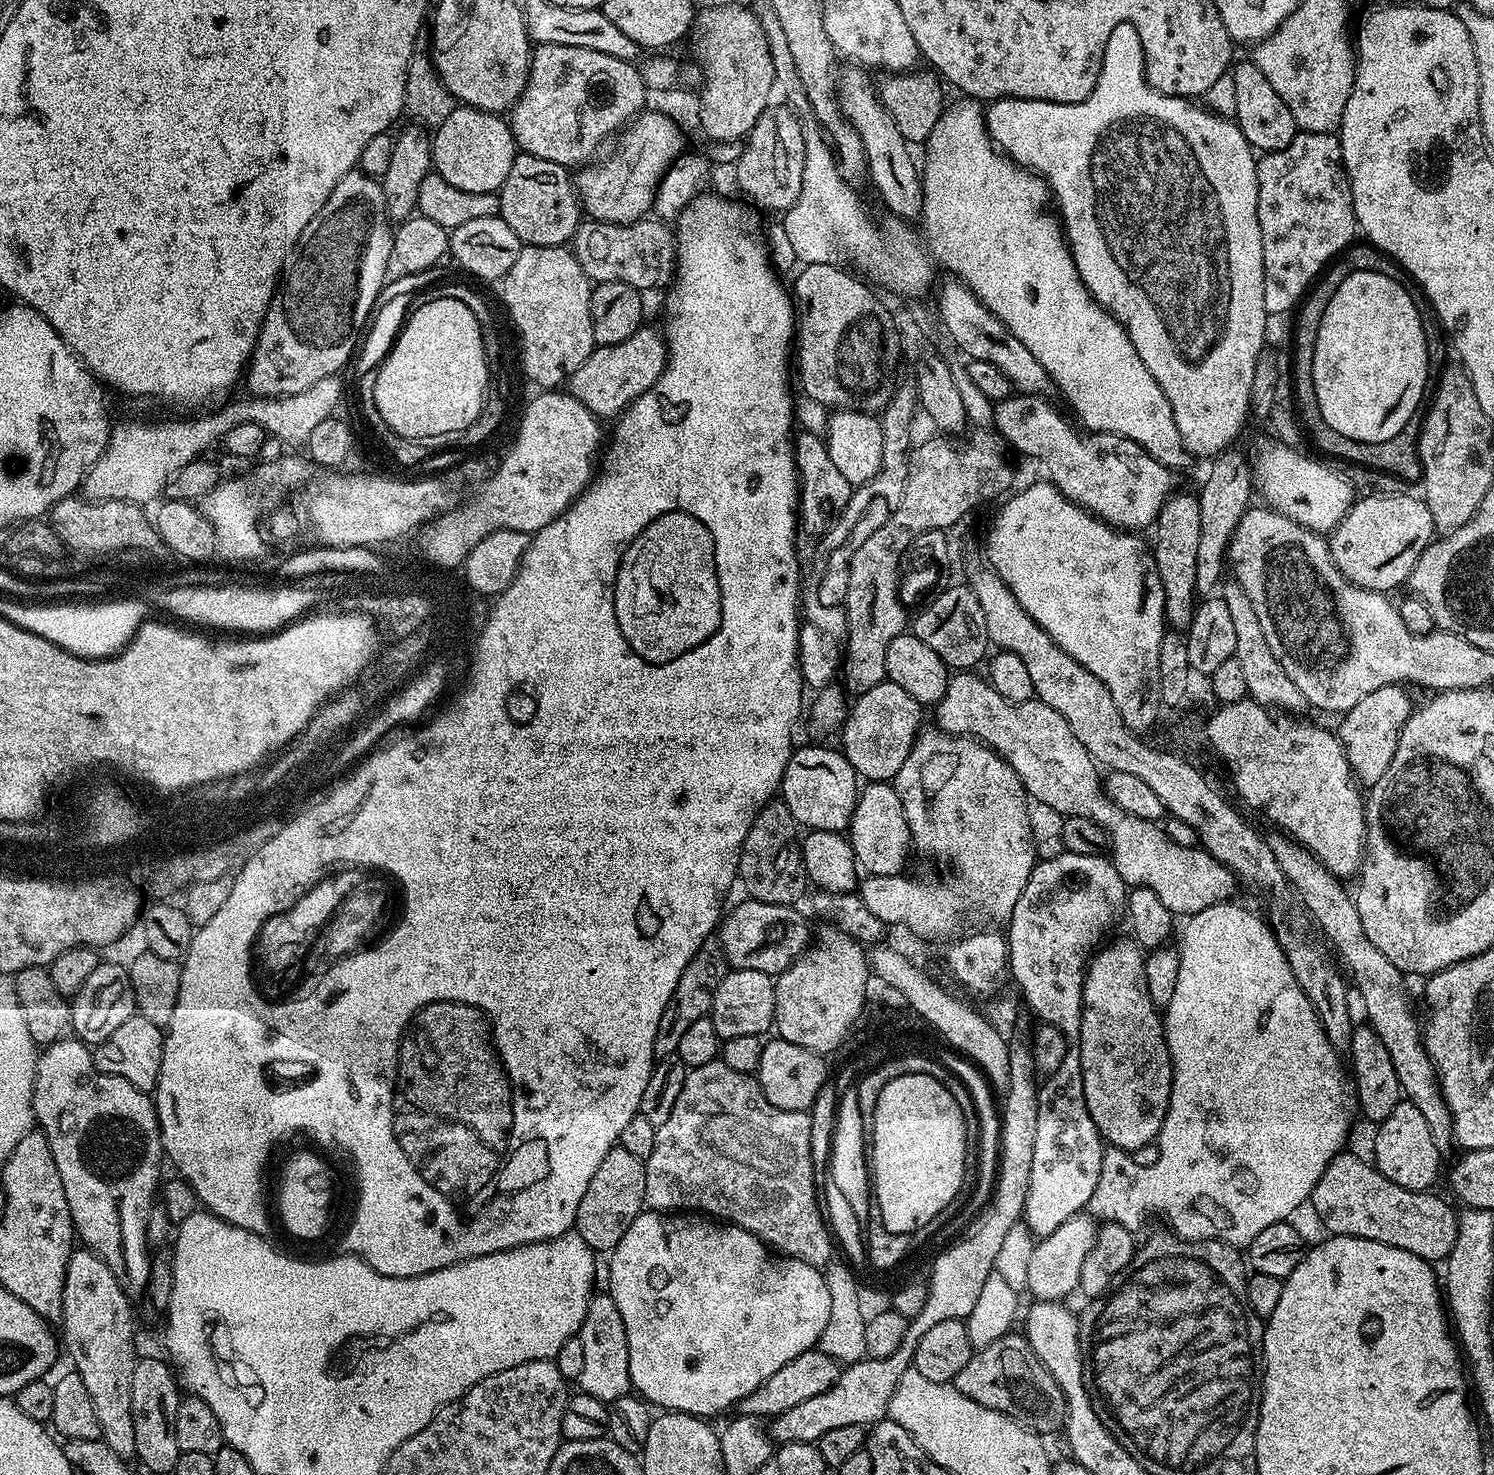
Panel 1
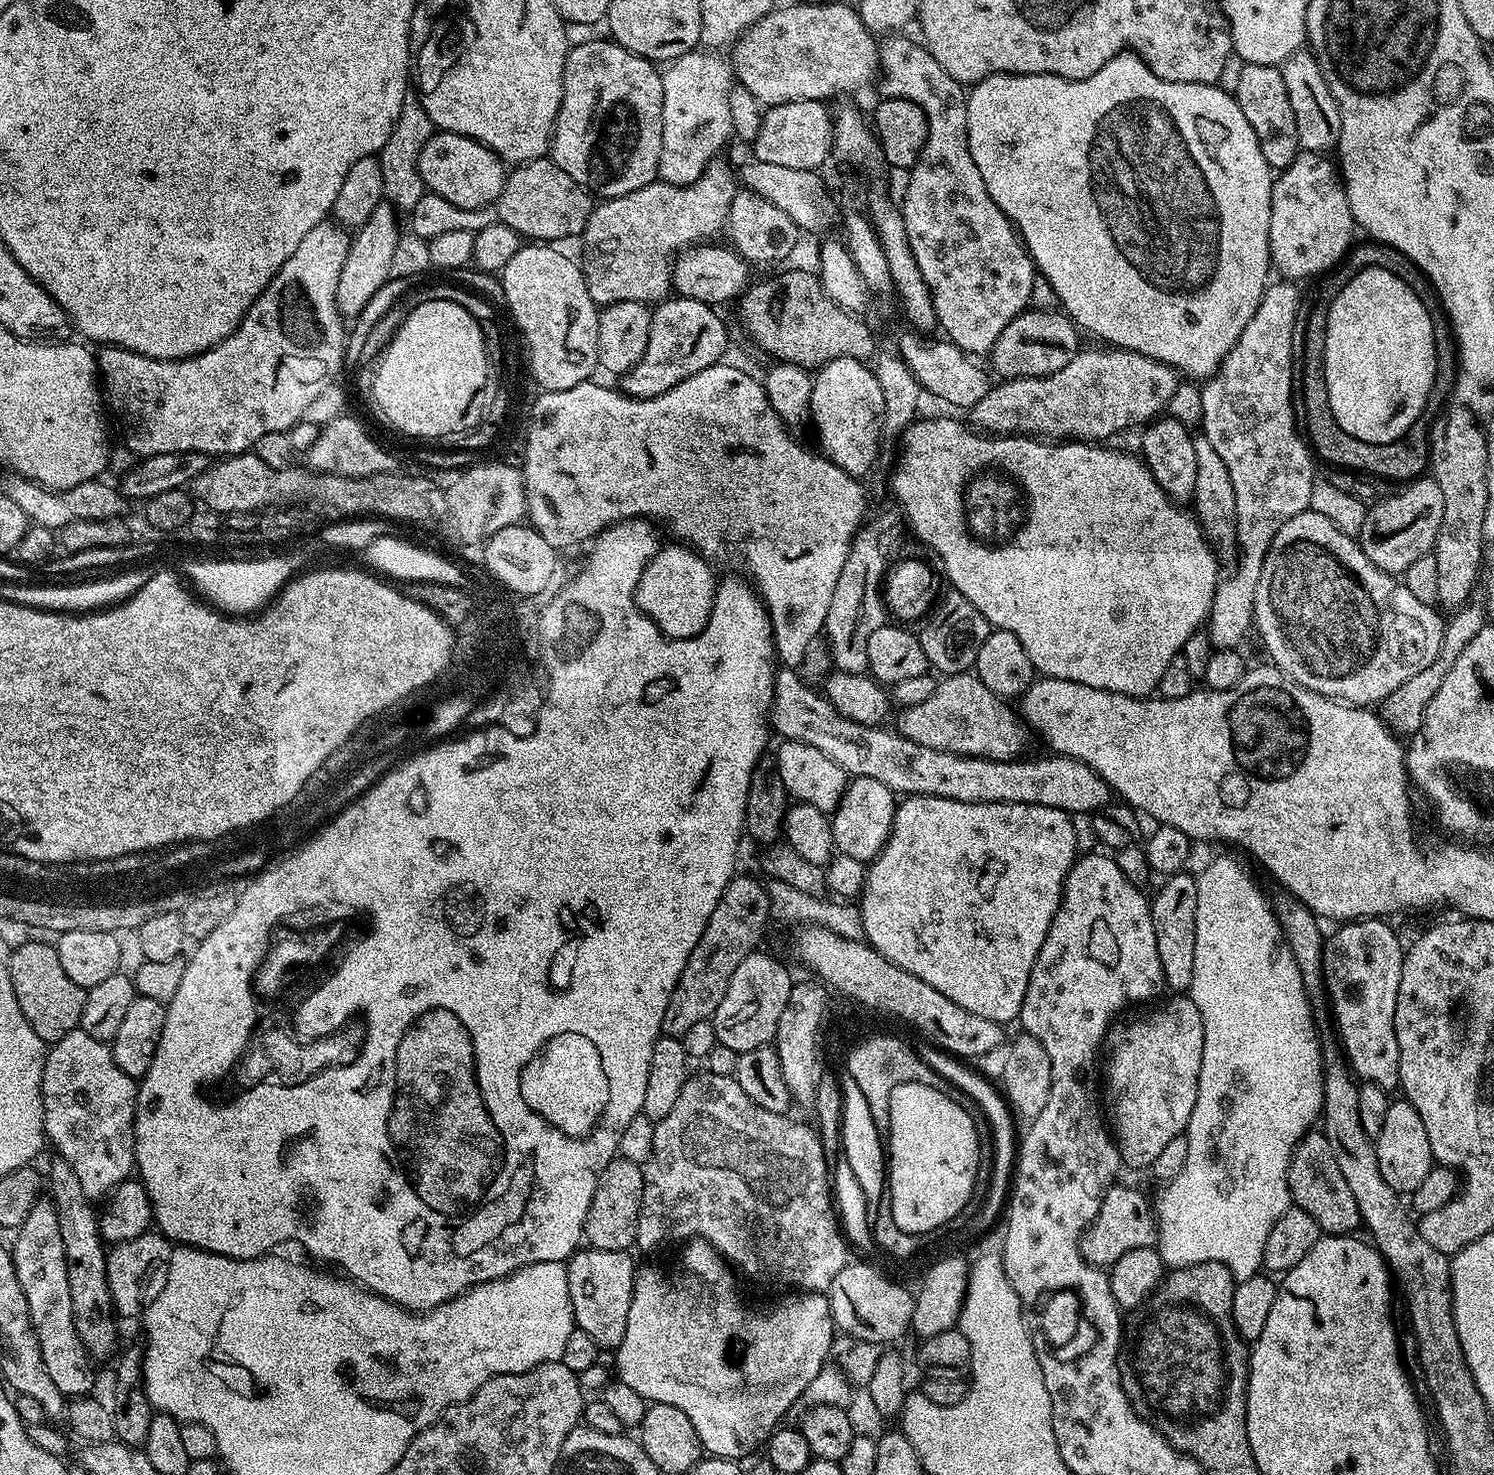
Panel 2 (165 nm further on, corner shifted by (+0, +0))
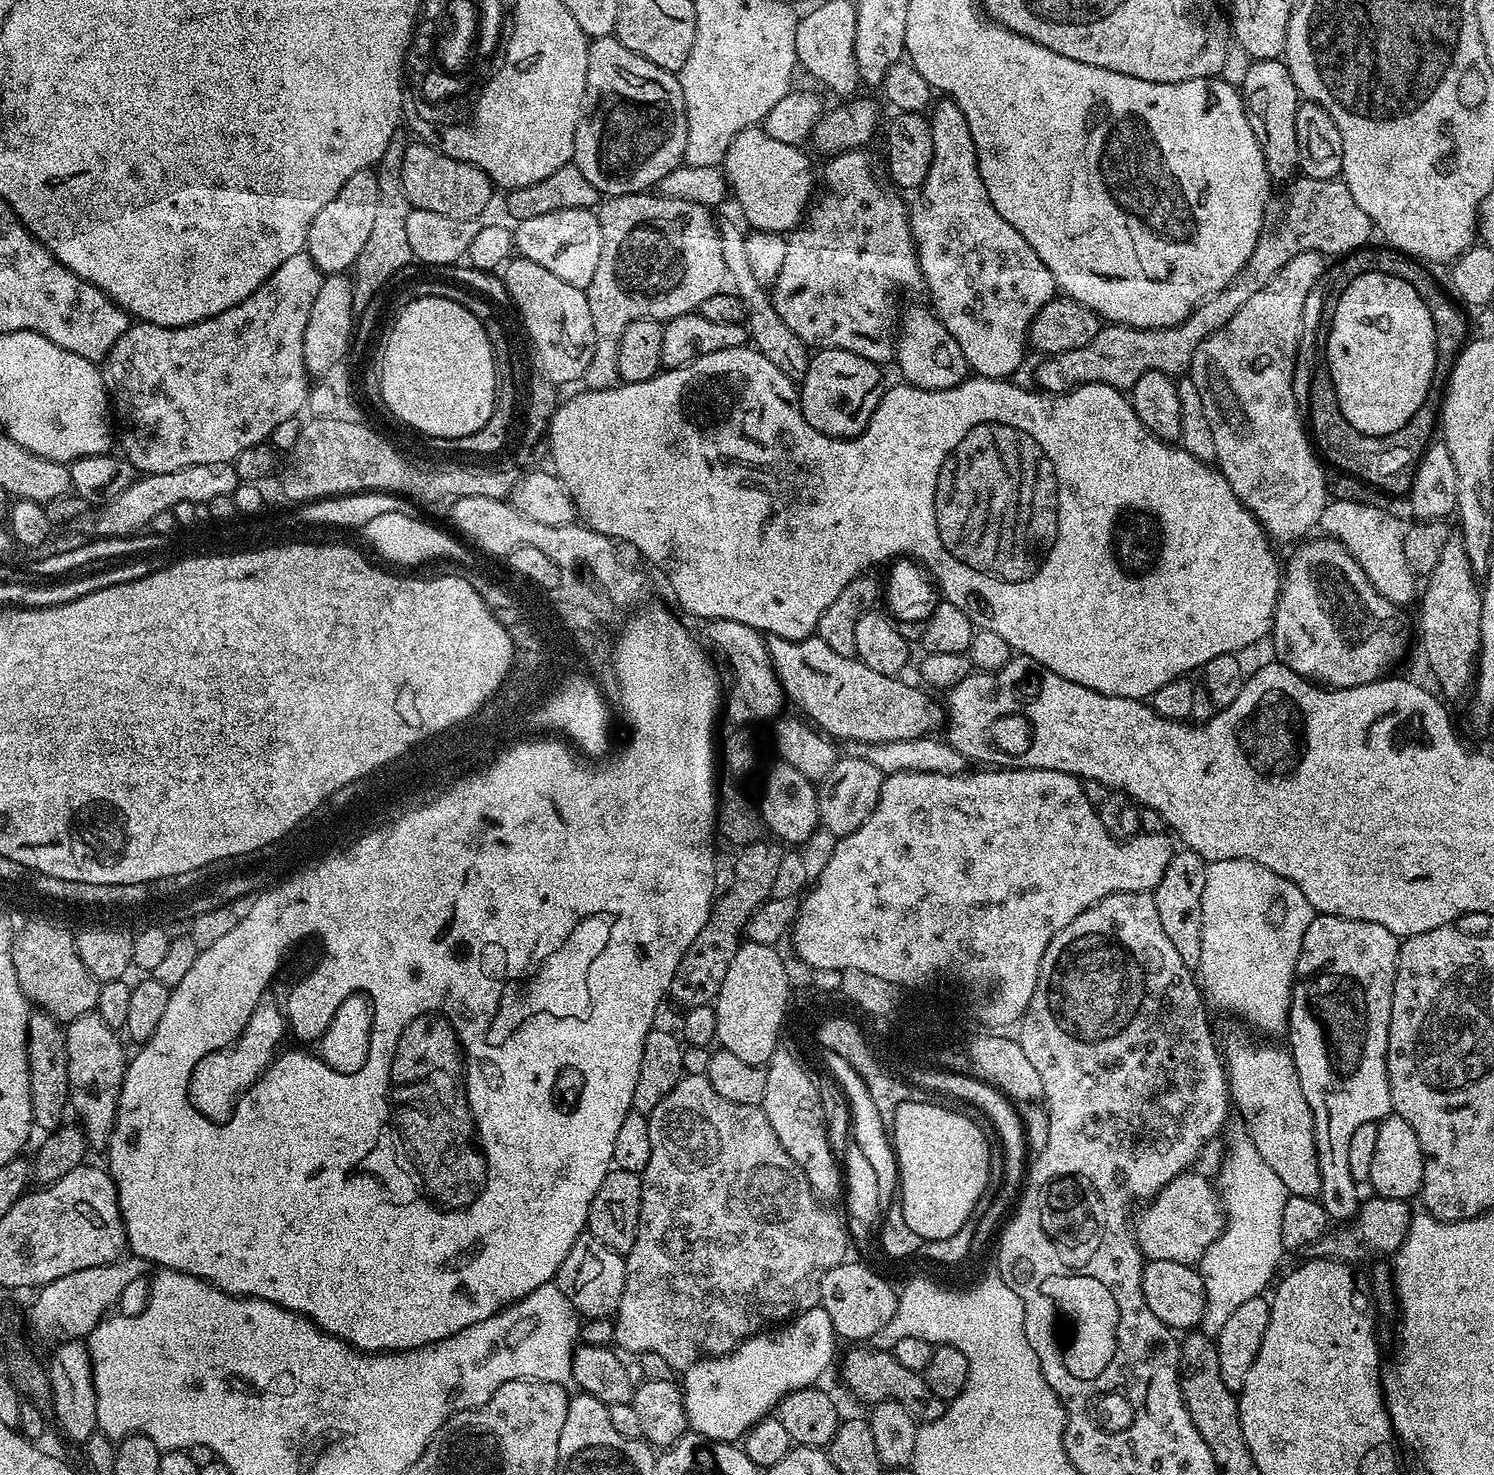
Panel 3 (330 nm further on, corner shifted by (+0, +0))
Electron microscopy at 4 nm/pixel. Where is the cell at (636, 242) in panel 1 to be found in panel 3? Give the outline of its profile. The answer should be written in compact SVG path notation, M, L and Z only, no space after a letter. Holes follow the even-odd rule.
M864 150L843 151L827 157L828 165L824 168L824 176L822 172L824 193L821 196L819 193L811 201L806 219L787 237L786 259L782 262L782 270L778 270L778 278L770 286L770 295L774 310L778 310L778 318L782 318L782 322L786 322L786 326L790 326L790 330L794 330L794 334L798 334L798 338L802 338L802 342L808 345L809 349L850 350L850 354L858 354L870 362L884 366L887 365L887 360L889 363L893 359L896 351L896 333L902 315L898 294L899 292L912 292L916 287L919 289L923 285L924 276L920 273L920 263L916 257L916 243L908 221L909 205L907 203L904 205L904 200L900 197L903 195L899 191L893 190L891 187L884 188L885 181L883 179L880 181L876 177L876 172L872 169L872 164L868 161L865 152Z

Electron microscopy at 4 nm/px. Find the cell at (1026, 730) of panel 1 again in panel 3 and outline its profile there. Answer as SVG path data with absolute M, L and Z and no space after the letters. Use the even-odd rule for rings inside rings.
M818 635L807 636L804 640L771 637L768 640L768 653L787 699L791 703L793 700L805 712L801 713L829 737L838 736L842 740L858 744L902 742L902 738L933 735L937 731L935 728L945 723L945 711L927 696L929 693L923 687L915 688L914 685L907 684L904 678L878 674L878 670L870 670L870 666L863 664L856 656L837 654Z

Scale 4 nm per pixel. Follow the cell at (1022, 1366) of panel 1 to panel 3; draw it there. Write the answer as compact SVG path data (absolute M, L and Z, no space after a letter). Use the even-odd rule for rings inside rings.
M852 1346L844 1356L844 1380L848 1388L860 1400L865 1400L868 1406L882 1402L883 1400L896 1400L918 1422L927 1422L942 1418L946 1402L930 1390L930 1386L924 1381L923 1375L914 1370L906 1370L902 1362L893 1356L891 1351L878 1352L869 1350L864 1346Z

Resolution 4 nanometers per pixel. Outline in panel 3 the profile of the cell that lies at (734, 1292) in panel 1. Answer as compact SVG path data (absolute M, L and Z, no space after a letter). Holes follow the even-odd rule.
M817 1306L771 1330L756 1333L724 1356L697 1360L687 1368L685 1376L688 1377L682 1380L684 1409L688 1411L689 1429L711 1440L739 1441L794 1390L811 1388L819 1381L816 1379L832 1364L836 1343L838 1337L830 1322L830 1314L826 1314L824 1308Z

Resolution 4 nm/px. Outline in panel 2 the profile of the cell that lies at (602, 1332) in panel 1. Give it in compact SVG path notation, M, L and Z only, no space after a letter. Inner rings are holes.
M584 1246L573 1252L567 1261L575 1327L586 1330L586 1334L590 1334L590 1338L594 1338L594 1342L602 1350L619 1348L626 1334L626 1318L630 1318L630 1298L638 1271L638 1264L630 1257L628 1252Z

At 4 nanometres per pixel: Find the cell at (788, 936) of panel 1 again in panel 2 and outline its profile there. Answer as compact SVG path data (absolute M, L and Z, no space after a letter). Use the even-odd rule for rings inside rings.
M800 926L795 932L796 937L792 940L793 954L810 971L817 972L821 976L817 977L829 989L837 988L841 995L860 997L868 1002L868 1006L880 1005L915 1020L916 1024L920 1024L925 1031L940 1040L944 1051L953 1057L984 1056L987 1052L994 1051L1000 1043L1005 1043L1005 1029L1001 1025L990 1022L990 1018L981 1018L979 1014L970 1014L970 1010L962 1010L958 1002L950 1002L946 994L938 994L938 990L934 990L934 986L929 986L927 982L922 982L922 978L882 958L882 954L878 954L878 950L874 950L864 940L847 940L830 930L815 926Z

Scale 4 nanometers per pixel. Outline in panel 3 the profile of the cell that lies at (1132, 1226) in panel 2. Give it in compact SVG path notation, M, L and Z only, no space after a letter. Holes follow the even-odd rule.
M1189 1170L1178 1174L1164 1187L1147 1201L1148 1204L1140 1213L1134 1216L1134 1235L1136 1245L1140 1247L1145 1261L1150 1260L1173 1260L1193 1266L1199 1265L1204 1257L1204 1251L1208 1245L1216 1241L1222 1227L1222 1205L1218 1199L1217 1189L1213 1181L1204 1176L1199 1176L1196 1170Z

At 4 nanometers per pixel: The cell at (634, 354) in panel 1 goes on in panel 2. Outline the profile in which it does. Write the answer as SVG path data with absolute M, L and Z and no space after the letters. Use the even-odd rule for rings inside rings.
M673 295L665 298L652 308L652 321L650 322L650 342L646 342L646 350L642 358L629 372L619 377L618 388L625 396L632 396L635 400L658 398L658 394L666 394L678 382L698 374L698 370L706 370L710 366L721 363L725 359L724 351L728 348L728 328L719 316L717 309L710 304L703 304L689 296Z

